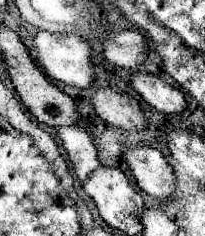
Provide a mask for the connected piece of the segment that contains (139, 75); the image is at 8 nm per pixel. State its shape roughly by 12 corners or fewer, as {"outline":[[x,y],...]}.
{"outline":[[148,72],[130,76],[148,106],[164,114],[186,108],[184,94]]}

